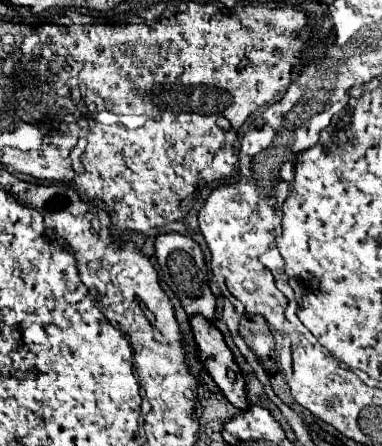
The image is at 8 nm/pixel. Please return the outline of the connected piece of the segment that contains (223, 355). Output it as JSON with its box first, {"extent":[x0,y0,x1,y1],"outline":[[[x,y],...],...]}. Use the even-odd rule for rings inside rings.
{"extent":[190,315,248,409],"outline":[[[200,315],[190,317],[190,327],[198,347],[198,361],[204,363],[204,369],[214,379],[218,389],[222,389],[222,395],[234,407],[246,409],[248,399],[244,391],[244,377],[240,375],[240,369],[222,339],[222,333],[214,327],[214,323]]]}

